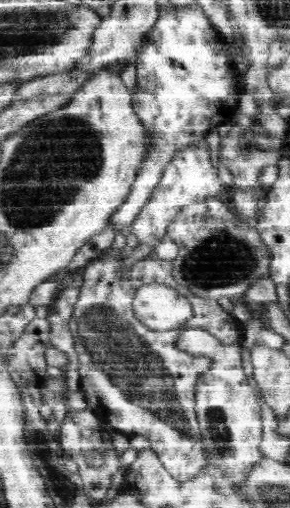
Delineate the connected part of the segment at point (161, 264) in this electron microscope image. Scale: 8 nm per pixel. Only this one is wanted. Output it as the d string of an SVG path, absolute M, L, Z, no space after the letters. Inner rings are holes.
M107 254L95 258L85 266L79 297L67 325L71 330L75 350L78 353L81 388L86 394L88 408L92 408L92 412L98 418L106 420L106 424L118 432L146 436L150 442L150 448L156 452L161 465L172 475L172 478L178 482L186 482L186 480L196 478L206 468L206 452L202 450L203 436L198 430L198 419L194 414L194 390L197 389L196 380L202 378L200 374L208 372L214 362L212 358L206 358L206 355L188 354L181 348L178 350L176 340L184 330L206 329L223 345L230 345L244 336L244 322L238 321L232 313L222 309L217 300L200 298L182 286L172 276L171 267L172 261L163 261L150 256L135 262L127 268L125 273L122 273L120 259ZM146 284L169 284L178 294L184 295L190 301L194 316L185 322L186 326L166 331L152 330L135 317L132 308L134 296L138 287ZM128 398L156 398L156 406L122 406L128 402Z

